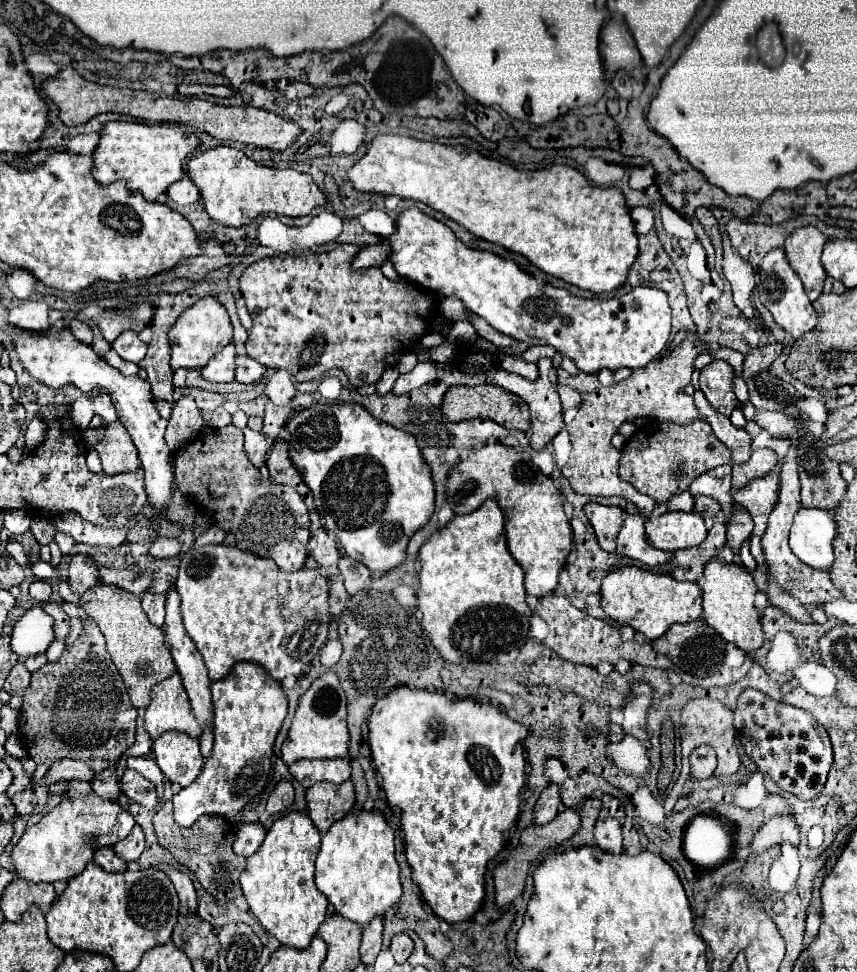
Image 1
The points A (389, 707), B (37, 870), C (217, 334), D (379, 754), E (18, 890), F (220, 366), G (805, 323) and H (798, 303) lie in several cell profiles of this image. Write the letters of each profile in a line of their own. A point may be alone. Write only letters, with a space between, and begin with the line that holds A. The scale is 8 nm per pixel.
A D
B
C
E
F
G H

